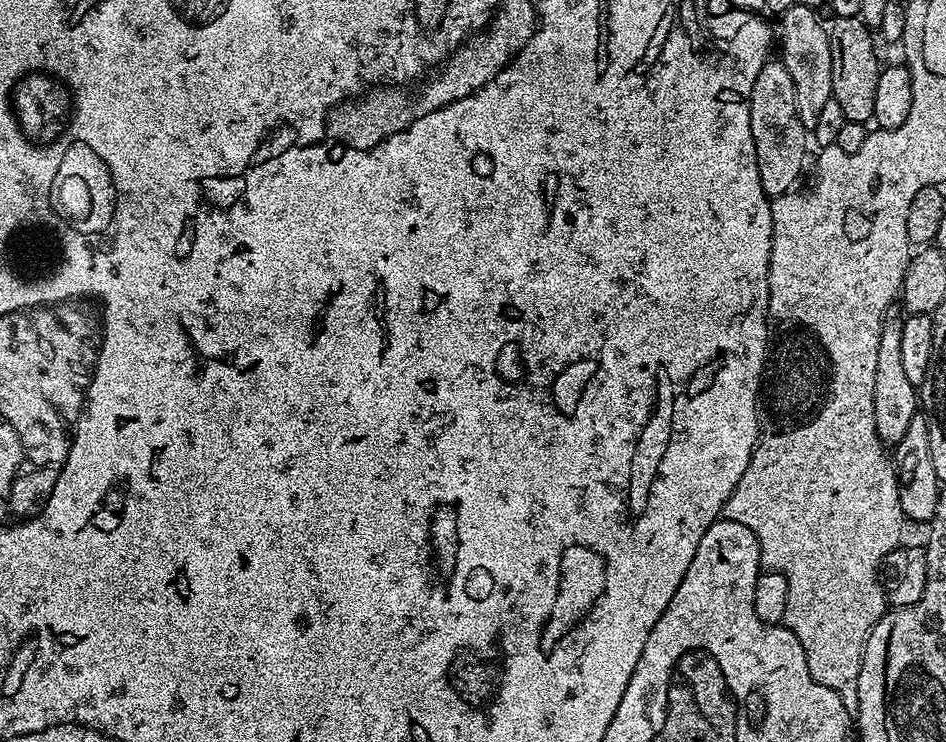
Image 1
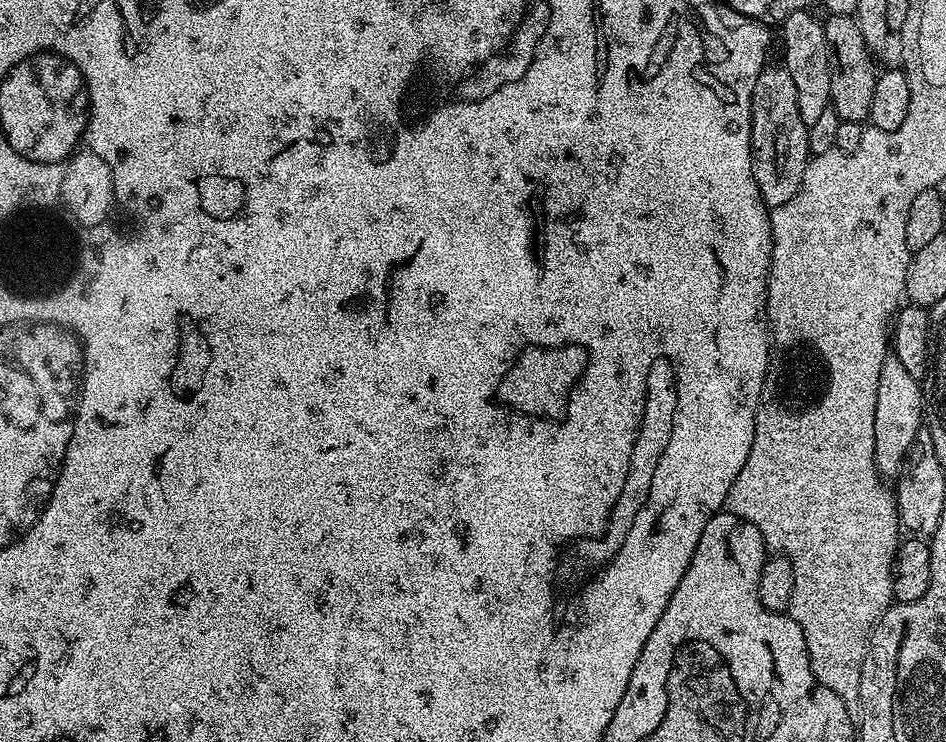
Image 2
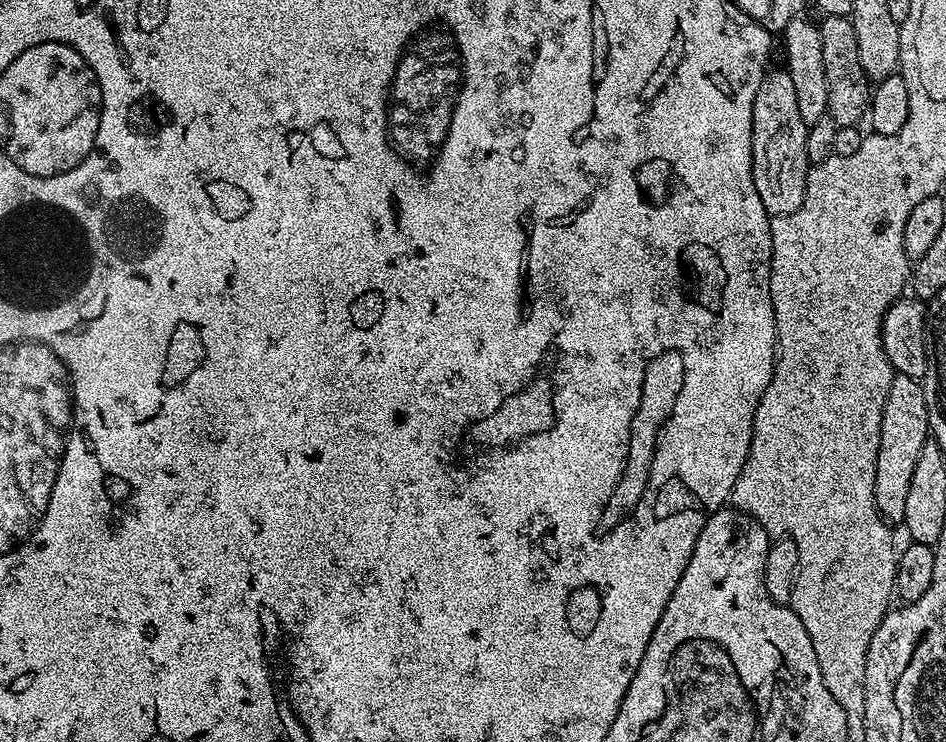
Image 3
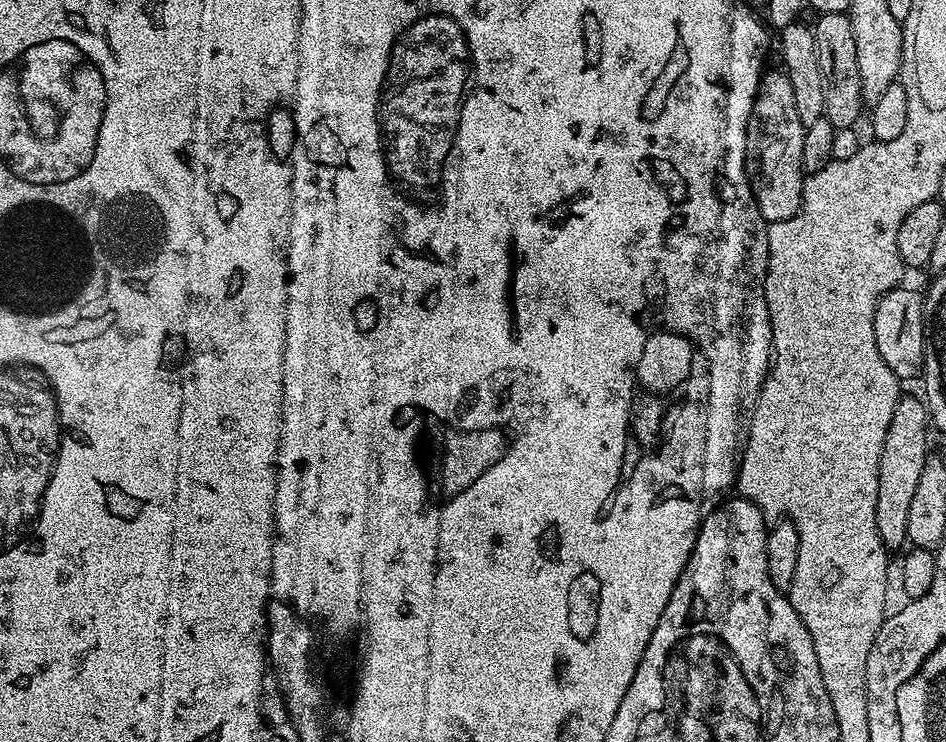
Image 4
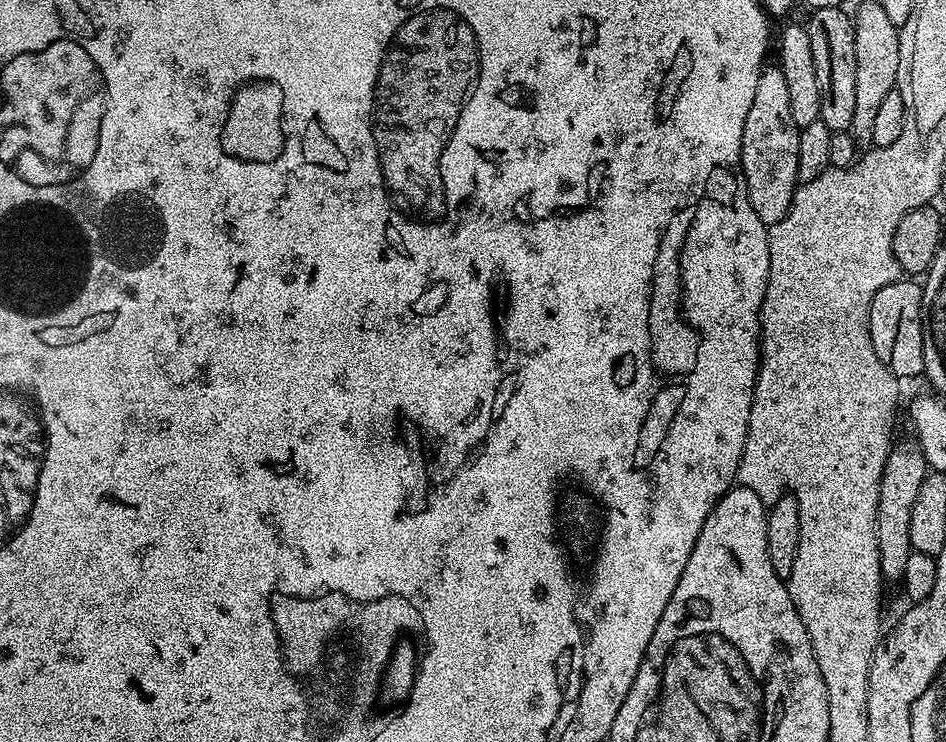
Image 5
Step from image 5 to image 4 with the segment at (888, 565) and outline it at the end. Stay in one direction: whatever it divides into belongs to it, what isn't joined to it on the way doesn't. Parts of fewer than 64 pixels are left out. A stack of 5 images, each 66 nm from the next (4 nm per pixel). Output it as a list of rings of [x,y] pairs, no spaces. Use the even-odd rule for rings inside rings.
[[[901,395],[900,401],[894,406],[894,418],[890,418],[882,458],[878,462],[878,502],[874,522],[878,522],[878,534],[884,547],[889,550],[904,548],[908,539],[906,521],[910,515],[910,502],[914,499],[922,466],[926,466],[926,458],[930,454],[928,432],[930,417],[927,404],[919,395]]]

